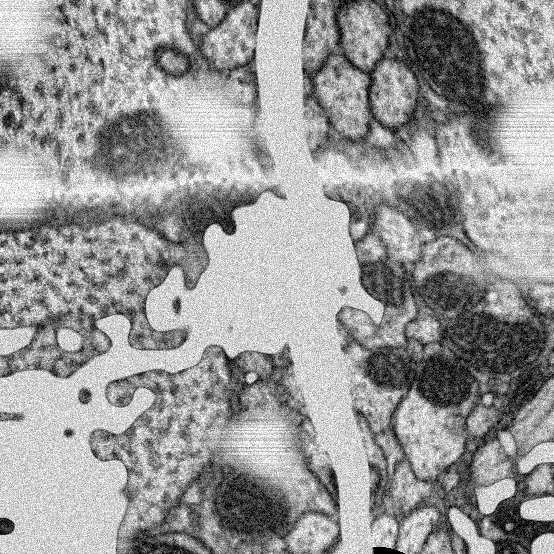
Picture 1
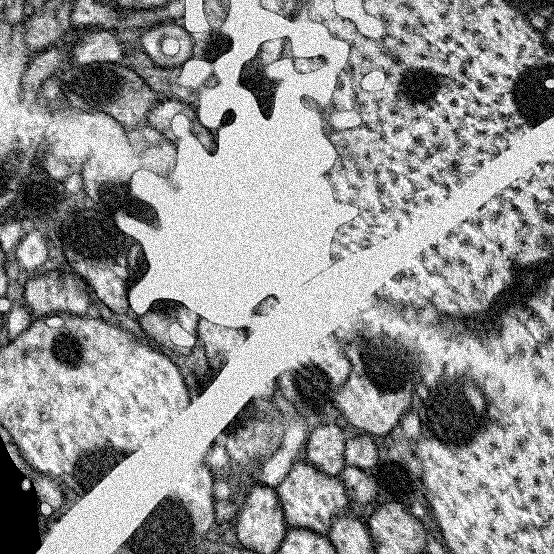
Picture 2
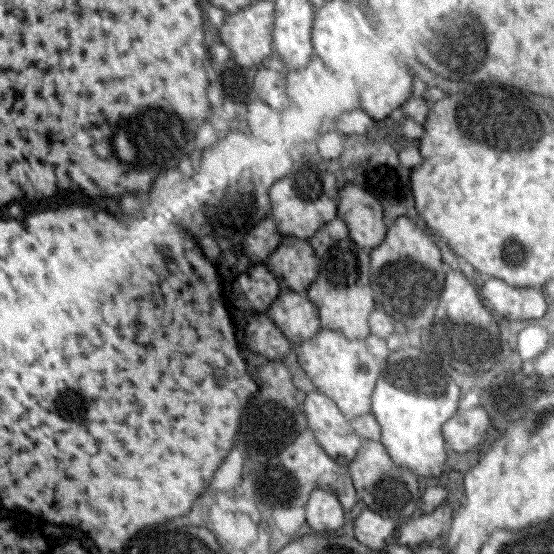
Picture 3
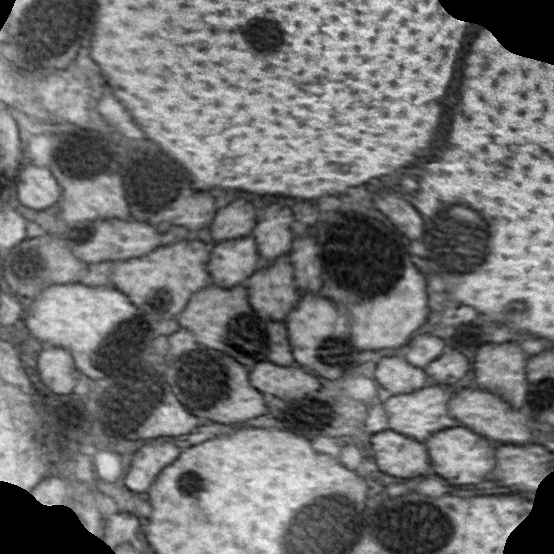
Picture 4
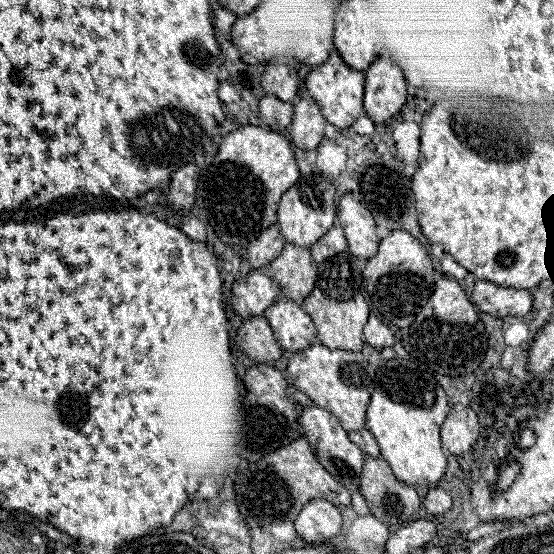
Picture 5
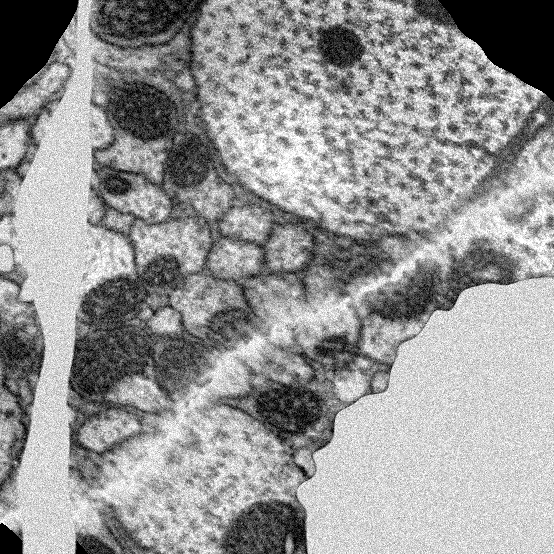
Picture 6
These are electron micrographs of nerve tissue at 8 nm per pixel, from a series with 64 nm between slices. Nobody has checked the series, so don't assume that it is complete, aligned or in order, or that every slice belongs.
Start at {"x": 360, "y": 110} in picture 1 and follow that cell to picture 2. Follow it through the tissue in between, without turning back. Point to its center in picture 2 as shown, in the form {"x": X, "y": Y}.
{"x": 309, "y": 499}

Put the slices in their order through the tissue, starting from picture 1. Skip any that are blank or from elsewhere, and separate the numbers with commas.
1, 6, 5, 4, 3, 2

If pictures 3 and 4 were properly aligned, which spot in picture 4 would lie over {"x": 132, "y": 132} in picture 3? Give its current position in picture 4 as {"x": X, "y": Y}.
{"x": 476, "y": 230}

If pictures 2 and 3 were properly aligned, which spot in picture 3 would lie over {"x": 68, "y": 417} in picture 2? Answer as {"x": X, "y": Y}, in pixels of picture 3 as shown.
{"x": 530, "y": 187}

